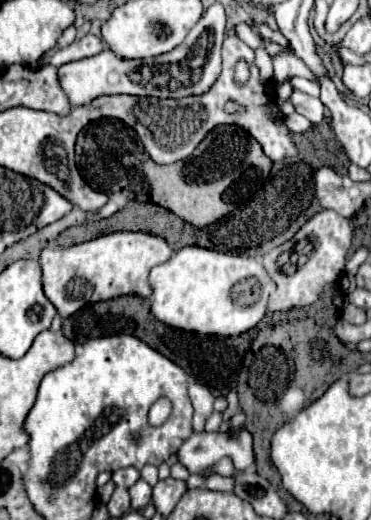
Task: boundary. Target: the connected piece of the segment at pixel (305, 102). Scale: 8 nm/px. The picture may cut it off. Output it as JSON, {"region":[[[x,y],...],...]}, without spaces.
{"region":[[[294,91],[290,101],[294,103],[296,111],[300,115],[304,115],[308,121],[312,121],[312,124],[316,125],[324,119],[324,103],[320,101],[319,97],[310,97],[306,93],[300,93],[300,91]]]}

